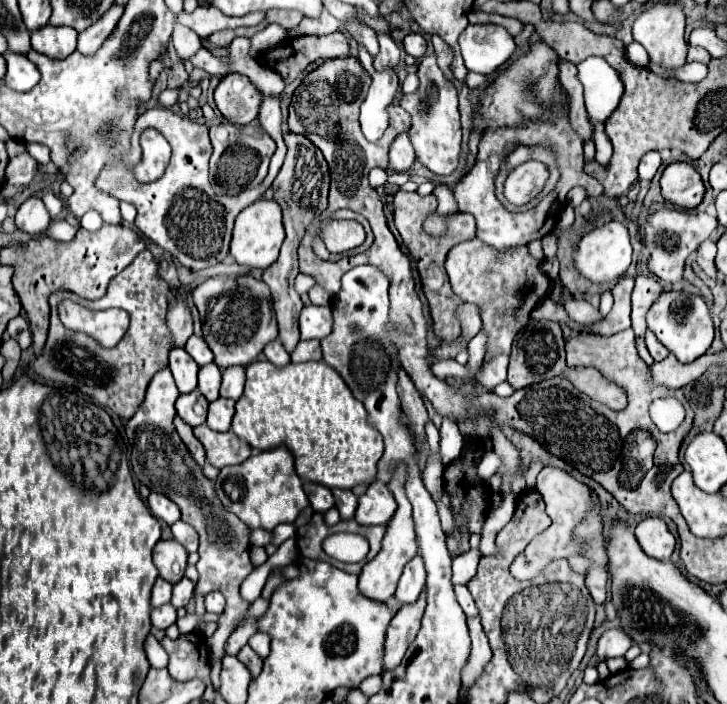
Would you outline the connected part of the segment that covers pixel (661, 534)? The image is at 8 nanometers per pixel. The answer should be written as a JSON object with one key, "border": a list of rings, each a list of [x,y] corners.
{"border":[[[648,516],[636,526],[636,540],[640,548],[656,560],[668,560],[676,544],[666,522],[658,516]]]}

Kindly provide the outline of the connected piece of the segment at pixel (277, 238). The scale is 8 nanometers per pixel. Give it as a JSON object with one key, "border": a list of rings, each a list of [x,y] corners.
{"border":[[[256,200],[246,210],[242,210],[234,224],[234,234],[230,242],[230,254],[234,256],[236,264],[254,268],[268,268],[278,260],[280,246],[284,242],[284,228],[282,228],[282,212],[274,200]]]}

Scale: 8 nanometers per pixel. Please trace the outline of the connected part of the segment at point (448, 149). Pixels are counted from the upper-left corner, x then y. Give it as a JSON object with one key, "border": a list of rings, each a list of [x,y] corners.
{"border":[[[424,56],[418,64],[420,88],[414,94],[404,94],[400,106],[410,112],[412,128],[410,140],[416,150],[416,158],[436,175],[452,174],[460,164],[462,154],[462,128],[458,112],[458,94],[456,86],[444,76],[436,64],[438,56]]]}

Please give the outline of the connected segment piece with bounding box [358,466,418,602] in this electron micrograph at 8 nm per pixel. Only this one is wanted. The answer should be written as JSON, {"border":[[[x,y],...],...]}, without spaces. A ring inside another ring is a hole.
{"border":[[[398,466],[392,480],[388,482],[396,502],[398,502],[398,510],[396,514],[392,516],[392,520],[388,522],[388,532],[382,540],[382,550],[378,552],[378,556],[370,562],[364,564],[362,568],[362,574],[358,576],[358,588],[360,592],[370,598],[370,600],[376,600],[376,602],[386,602],[390,596],[394,596],[396,592],[396,584],[400,580],[400,574],[402,574],[402,568],[406,566],[406,562],[410,562],[414,558],[414,554],[418,552],[418,546],[416,546],[416,540],[414,540],[414,520],[410,516],[410,502],[406,500],[404,496],[404,490],[402,490],[402,484],[404,484],[404,468]]]}

